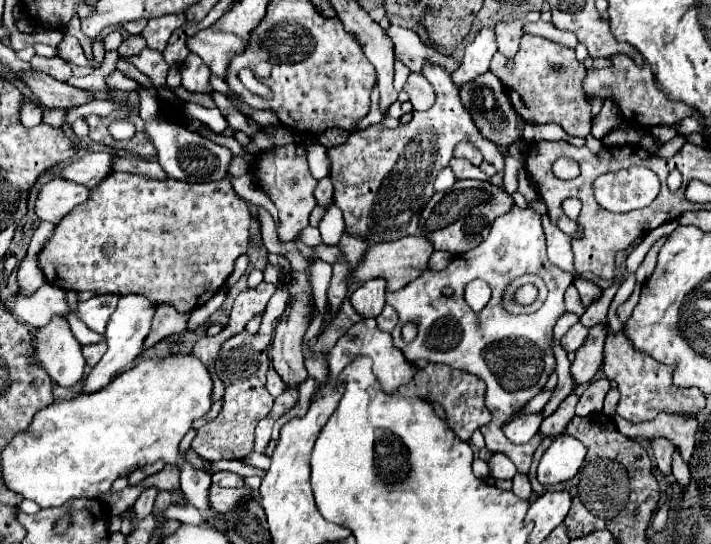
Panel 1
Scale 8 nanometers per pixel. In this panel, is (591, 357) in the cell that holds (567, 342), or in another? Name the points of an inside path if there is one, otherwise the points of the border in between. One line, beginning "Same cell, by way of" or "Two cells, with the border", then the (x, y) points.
Two cells, with the border (575, 353), (582, 346), (582, 343), (584, 343), (584, 341), (588, 338), (589, 328)

